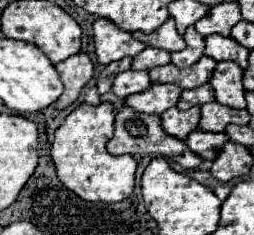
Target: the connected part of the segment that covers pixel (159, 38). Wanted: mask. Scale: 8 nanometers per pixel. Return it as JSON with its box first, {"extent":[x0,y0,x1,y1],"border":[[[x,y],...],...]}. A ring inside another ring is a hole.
{"extent":[132,18,186,52],"border":[[[168,18],[158,30],[154,30],[152,34],[144,34],[144,32],[134,32],[132,34],[136,40],[144,42],[146,46],[154,46],[154,48],[162,48],[168,52],[178,52],[186,46],[184,38],[176,32],[176,24],[172,18]]]}

